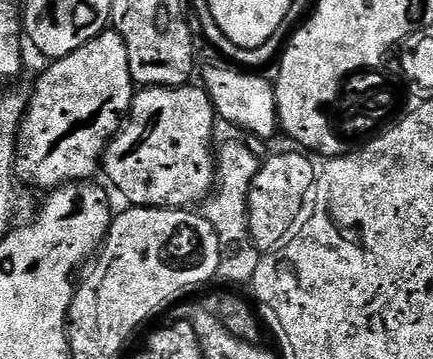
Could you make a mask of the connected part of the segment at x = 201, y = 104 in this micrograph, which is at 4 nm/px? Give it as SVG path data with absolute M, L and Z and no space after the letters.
M185 85L183 87L145 87L137 90L132 96L132 109L128 113L127 120L120 132L110 140L108 150L104 153L102 160L103 174L108 174L108 179L128 198L127 202L133 207L175 207L177 209L188 209L201 201L207 200L213 194L218 183L218 163L214 158L214 143L212 147L212 134L216 131L218 116L216 107L212 104L212 99L203 86Z

